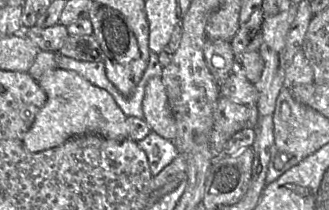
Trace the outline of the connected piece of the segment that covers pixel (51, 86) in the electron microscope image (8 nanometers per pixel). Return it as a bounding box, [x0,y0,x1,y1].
[23,68,128,152]

